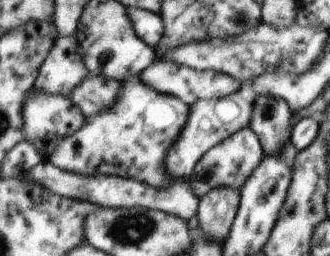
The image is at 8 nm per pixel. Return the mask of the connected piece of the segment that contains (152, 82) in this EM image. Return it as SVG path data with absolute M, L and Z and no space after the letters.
M154 61L150 67L140 73L142 83L150 85L150 89L164 93L165 95L174 95L178 99L182 99L188 106L195 103L198 99L220 99L220 97L228 97L232 93L238 91L241 81L224 75L224 73L214 73L212 69L208 71L196 71L184 65L176 65L174 61Z

